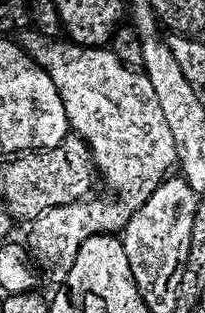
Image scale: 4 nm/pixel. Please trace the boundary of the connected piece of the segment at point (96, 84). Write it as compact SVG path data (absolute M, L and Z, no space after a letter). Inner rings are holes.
M34 30L24 31L22 36L23 51L43 67L49 78L53 78L53 86L57 86L57 94L61 94L61 102L65 106L70 131L87 144L98 179L101 184L103 180L107 187L104 196L92 195L90 198L75 200L72 204L58 204L57 207L42 212L36 220L30 221L28 228L31 229L27 232L25 247L34 267L42 275L44 272L53 283L62 285L77 258L81 242L85 242L85 238L90 236L122 233L129 218L133 218L133 214L147 201L149 194L153 194L153 190L157 190L160 182L176 167L175 139L173 134L169 134L169 126L165 123L165 114L161 114L161 106L157 106L157 98L153 94L149 78L142 71L122 64L110 47L80 47L66 38L46 39Z

